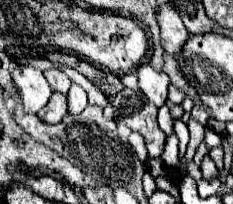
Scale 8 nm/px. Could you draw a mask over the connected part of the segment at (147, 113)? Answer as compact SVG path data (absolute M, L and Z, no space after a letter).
M123 88L117 96L113 96L111 104L117 120L145 138L149 158L159 158L163 154L165 132L157 126L157 106L153 106L141 90L129 88Z

